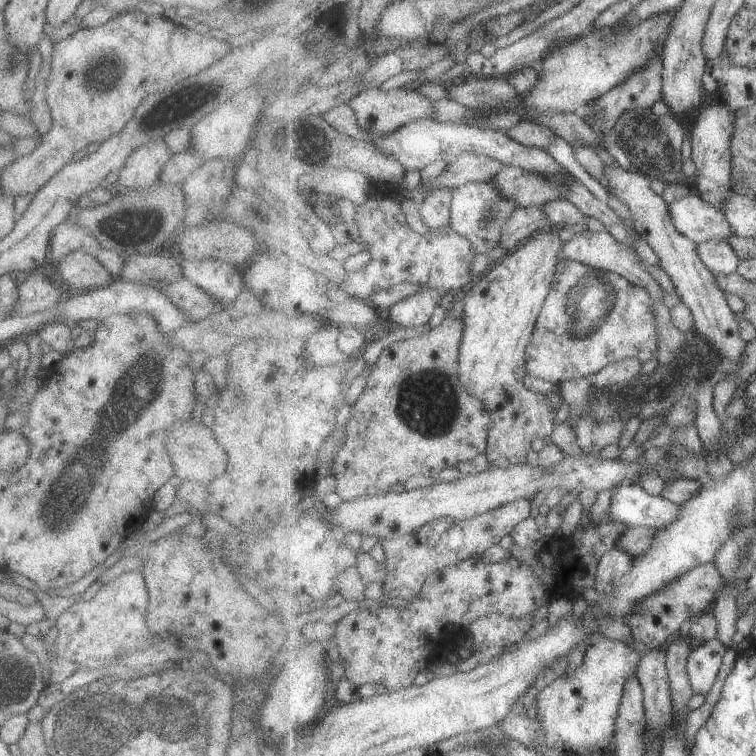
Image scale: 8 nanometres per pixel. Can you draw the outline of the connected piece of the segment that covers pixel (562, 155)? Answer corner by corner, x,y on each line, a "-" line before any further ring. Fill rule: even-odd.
558,136
554,138
548,147
548,151
570,174
576,176
582,184
589,190
592,190
592,194
594,194
596,198
607,203
609,193
577,160
573,147
563,137

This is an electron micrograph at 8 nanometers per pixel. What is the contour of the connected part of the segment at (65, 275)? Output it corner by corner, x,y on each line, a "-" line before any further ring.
80,250
66,254
60,260
57,272
72,293
105,287
116,279
94,255

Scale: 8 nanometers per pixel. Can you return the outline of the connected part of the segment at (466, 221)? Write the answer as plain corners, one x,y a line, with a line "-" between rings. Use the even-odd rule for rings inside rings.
493,179
486,180
486,182
470,182
454,191
451,227
456,232
460,232
462,236
470,238
476,252
485,254
501,244
502,230
518,209
518,204
506,198
502,190
498,190

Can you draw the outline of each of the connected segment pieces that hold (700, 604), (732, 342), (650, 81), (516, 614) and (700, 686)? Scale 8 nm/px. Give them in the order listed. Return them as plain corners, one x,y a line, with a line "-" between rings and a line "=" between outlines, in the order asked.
715,562
700,564
686,574
682,574
678,580
674,580
670,586
664,586
653,596
646,598
636,614
626,616
624,623
630,630
630,648
638,652
652,651
658,649
660,644
670,642
677,637
682,630
682,624
688,620
695,621
700,615
713,610
717,602
718,594
726,588
732,588
732,582
721,575
721,571
=
612,164
606,167
606,180
608,190
629,207
636,228
659,257
660,265
676,286
676,292
692,308
697,329
710,342
714,342
718,354
724,358
718,366
721,377
728,378
732,374
738,374
738,370
744,366
744,356
748,348
748,341
741,330
742,320
739,314
730,308
726,293
720,288
715,273
704,262
699,251
699,243
678,230
672,218
670,204
658,192
654,192
648,175
642,171
632,172
622,164
=
663,60
658,62
652,62
646,70
640,70
638,74
630,76
628,80
624,80
622,84
618,84
610,94
602,96
595,103
589,106
587,112
588,124
592,124
595,129
599,129
603,133
611,132
617,122
630,110
648,110
658,102
658,100
664,99
664,79
663,79
=
481,556
478,558
470,558
468,560
464,560
455,564
454,566
449,566
444,570
438,571
437,573
432,574
430,578
428,578
428,582
422,590
422,594
415,599
414,601
409,601
408,606
395,608
393,606
386,606
384,602
379,604
363,604
360,605
360,609
352,611
348,615
346,615
340,622
338,622
339,627
337,629
336,642
339,645
339,652
341,654
341,658
345,663
346,676
350,681
353,681
357,686
362,686
365,684
384,684
384,686
388,686
388,690
392,690
392,692
396,692
396,690
402,690
402,688
408,688
408,686
412,686
414,684
414,680
416,680
416,676
420,674
420,672
424,672
429,670
432,664
437,664
439,661
445,660
445,658
452,659
452,650
454,650
454,646
452,646
452,638
458,637
456,640
456,644
459,645
459,642
464,640
464,634
470,633
470,628
472,628
472,624
478,620
478,618
482,618
482,616
486,616
486,614
506,614
506,616
510,616
510,618
524,618
524,616
533,615
536,610
543,606
550,606
557,592
556,589
561,586
555,584
552,588
550,585
545,586
543,584
542,579
538,577
536,572
534,572
534,568
532,568
529,562
520,561
518,557
510,556
507,560
501,560
497,563
484,562
=
714,639
700,645
690,656
688,670
696,695
712,692
728,649
720,639

